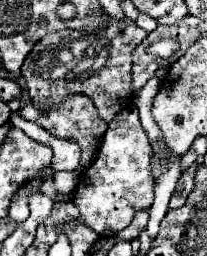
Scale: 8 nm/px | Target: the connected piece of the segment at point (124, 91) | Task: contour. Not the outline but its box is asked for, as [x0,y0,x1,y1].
[21,19,147,123]

